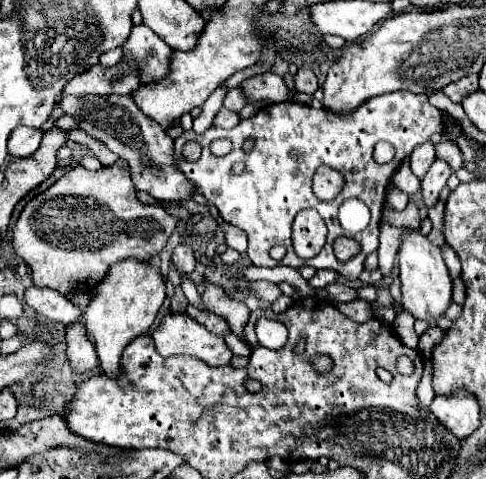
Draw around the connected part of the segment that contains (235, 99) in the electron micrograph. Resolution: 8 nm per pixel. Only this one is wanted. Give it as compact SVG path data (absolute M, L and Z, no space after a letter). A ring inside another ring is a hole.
M240 87L230 89L228 95L226 95L226 99L224 99L224 107L238 113L244 105L248 105L248 101L246 101L246 97L242 97L242 93L244 93L244 89L240 89Z

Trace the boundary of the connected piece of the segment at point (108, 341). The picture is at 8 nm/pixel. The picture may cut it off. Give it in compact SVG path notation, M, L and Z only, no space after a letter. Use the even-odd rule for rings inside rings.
M128 259L110 269L110 275L94 289L94 295L96 297L90 301L80 321L86 325L88 339L96 345L96 351L100 351L102 373L120 377L122 351L152 327L166 299L166 285L158 269L152 269L148 263L134 263L134 259Z

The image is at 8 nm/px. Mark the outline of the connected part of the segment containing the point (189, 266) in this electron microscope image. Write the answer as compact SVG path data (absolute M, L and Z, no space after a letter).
M180 245L174 249L172 253L172 265L184 273L184 275L190 275L194 269L196 269L196 259L194 259L194 253L192 253L192 247L188 245Z

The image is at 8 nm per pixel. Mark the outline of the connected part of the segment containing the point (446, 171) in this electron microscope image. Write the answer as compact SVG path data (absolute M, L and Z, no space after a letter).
M436 159L432 163L432 167L428 169L428 173L422 179L422 195L424 195L424 203L428 207L432 207L438 201L438 195L446 187L446 181L450 175L452 175L452 169L446 161Z

